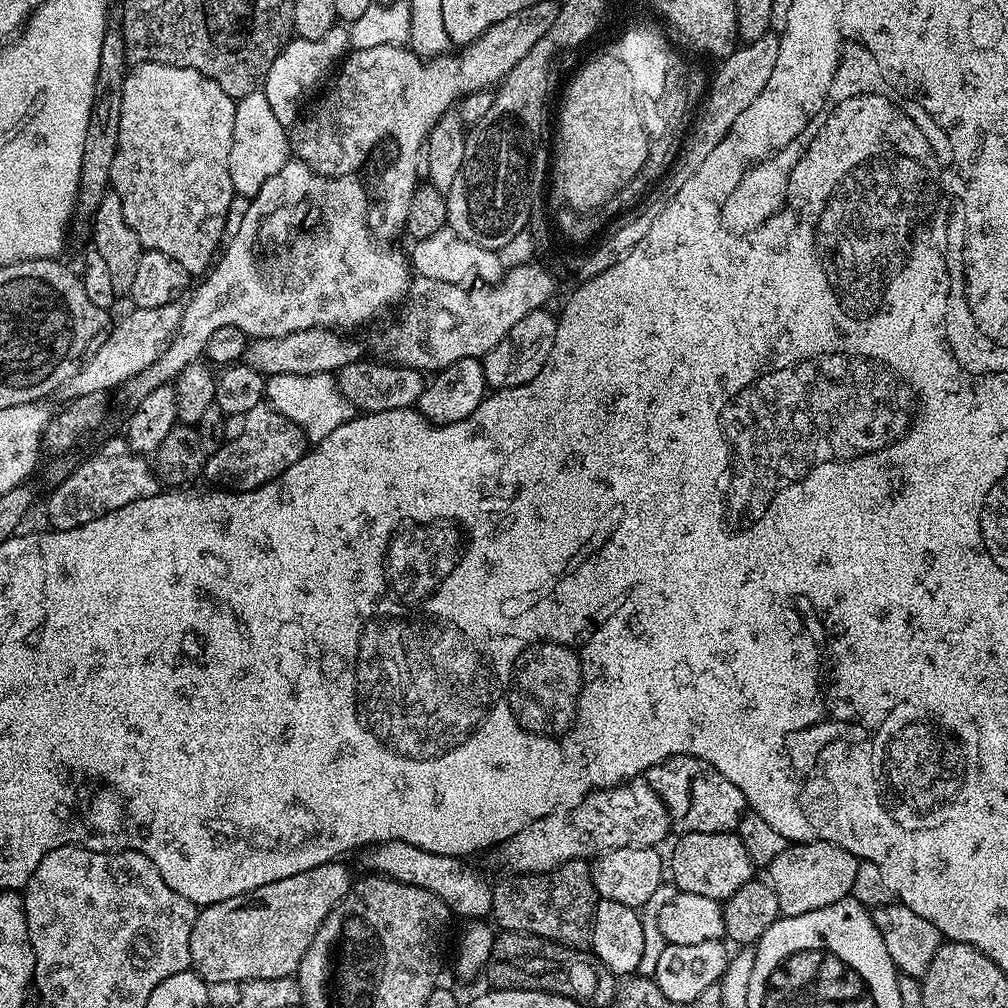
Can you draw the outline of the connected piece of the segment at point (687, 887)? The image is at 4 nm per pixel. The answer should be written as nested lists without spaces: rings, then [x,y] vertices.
[[[686,832],[675,837],[676,845],[672,848],[672,857],[666,860],[670,880],[679,891],[690,894],[702,894],[702,898],[729,900],[742,885],[753,879],[754,861],[746,854],[739,836],[731,832]]]

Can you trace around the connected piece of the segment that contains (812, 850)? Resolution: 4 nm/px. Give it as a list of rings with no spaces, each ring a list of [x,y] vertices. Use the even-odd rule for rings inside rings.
[[[825,840],[796,842],[784,848],[778,858],[767,865],[767,879],[778,898],[781,913],[786,916],[806,914],[834,902],[845,899],[854,886],[854,874],[858,874],[860,861],[845,848],[839,848]]]

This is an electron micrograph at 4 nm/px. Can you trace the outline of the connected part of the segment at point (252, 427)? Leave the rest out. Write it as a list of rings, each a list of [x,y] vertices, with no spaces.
[[[263,404],[255,407],[248,411],[244,417],[245,425],[240,437],[225,441],[222,447],[205,459],[203,479],[206,478],[212,483],[209,485],[223,491],[250,492],[260,488],[267,481],[284,473],[298,458],[304,456],[308,448],[308,439],[300,427],[283,415],[277,414],[269,405]]]

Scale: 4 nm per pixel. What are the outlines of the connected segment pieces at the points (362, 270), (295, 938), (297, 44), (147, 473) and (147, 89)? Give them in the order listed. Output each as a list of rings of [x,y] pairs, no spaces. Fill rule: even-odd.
[[[295,158],[288,159],[282,166],[282,170],[278,170],[278,174],[274,174],[274,178],[266,178],[266,186],[262,186],[262,190],[258,195],[251,197],[249,210],[246,213],[246,218],[242,221],[242,226],[239,227],[238,234],[235,234],[232,240],[223,245],[222,255],[215,261],[211,271],[197,283],[201,284],[197,286],[196,293],[189,298],[188,304],[183,305],[184,317],[180,323],[180,329],[176,331],[176,335],[168,343],[164,353],[150,367],[142,370],[124,384],[122,391],[128,396],[133,396],[133,401],[139,402],[146,394],[150,394],[150,390],[175,381],[179,372],[186,370],[186,366],[197,363],[204,356],[204,347],[210,338],[210,334],[214,334],[214,330],[222,330],[222,326],[238,326],[238,330],[242,330],[245,336],[257,339],[278,338],[286,334],[294,334],[298,330],[310,330],[311,328],[348,330],[344,328],[360,328],[363,324],[370,323],[379,312],[386,311],[391,304],[397,303],[396,305],[399,305],[408,295],[410,283],[410,275],[408,276],[408,272],[410,273],[409,261],[406,259],[405,253],[403,256],[398,249],[387,248],[386,245],[379,244],[372,237],[372,232],[368,229],[368,196],[364,193],[363,186],[356,179],[355,175],[321,176],[308,164],[303,164],[301,160]],[[260,260],[268,260],[268,268],[264,268],[264,264]]]
[[[329,862],[327,864],[319,864],[314,866],[314,870],[302,870],[302,874],[290,874],[290,878],[278,878],[278,882],[270,882],[266,886],[258,886],[258,890],[250,890],[241,896],[234,898],[226,898],[217,904],[210,904],[201,907],[196,914],[196,921],[190,930],[190,958],[192,959],[191,967],[199,974],[203,980],[209,985],[228,984],[234,986],[239,980],[253,980],[254,978],[282,978],[283,976],[293,975],[299,969],[302,958],[306,954],[306,950],[310,946],[310,942],[314,938],[314,934],[318,930],[318,926],[322,926],[322,922],[326,918],[326,914],[330,914],[332,907],[340,901],[352,887],[353,877],[348,877],[348,868],[344,862]]]
[[[344,26],[326,30],[322,38],[313,40],[293,38],[285,44],[278,58],[274,58],[262,85],[266,102],[270,102],[270,110],[274,110],[278,122],[291,126],[300,119],[306,105],[321,91],[320,83],[324,79],[327,81],[333,75],[334,69],[341,63],[342,57],[349,48],[348,28]]]
[[[127,439],[108,440],[93,456],[73,467],[48,496],[48,520],[53,529],[77,528],[107,512],[130,506],[130,502],[157,496],[162,490],[152,465],[128,445]]]
[[[150,62],[149,64],[135,65],[124,78],[120,117],[118,118],[118,150],[114,150],[114,166],[110,170],[111,191],[118,194],[118,198],[122,202],[124,220],[130,226],[130,230],[134,230],[134,234],[138,234],[141,249],[149,252],[161,252],[170,258],[174,258],[174,262],[178,262],[178,266],[185,268],[189,277],[192,278],[203,277],[209,271],[210,265],[224,240],[226,212],[234,195],[228,163],[230,162],[230,142],[234,134],[235,113],[236,100],[234,97],[226,94],[226,90],[222,90],[222,86],[218,86],[218,82],[206,78],[198,70]]]

